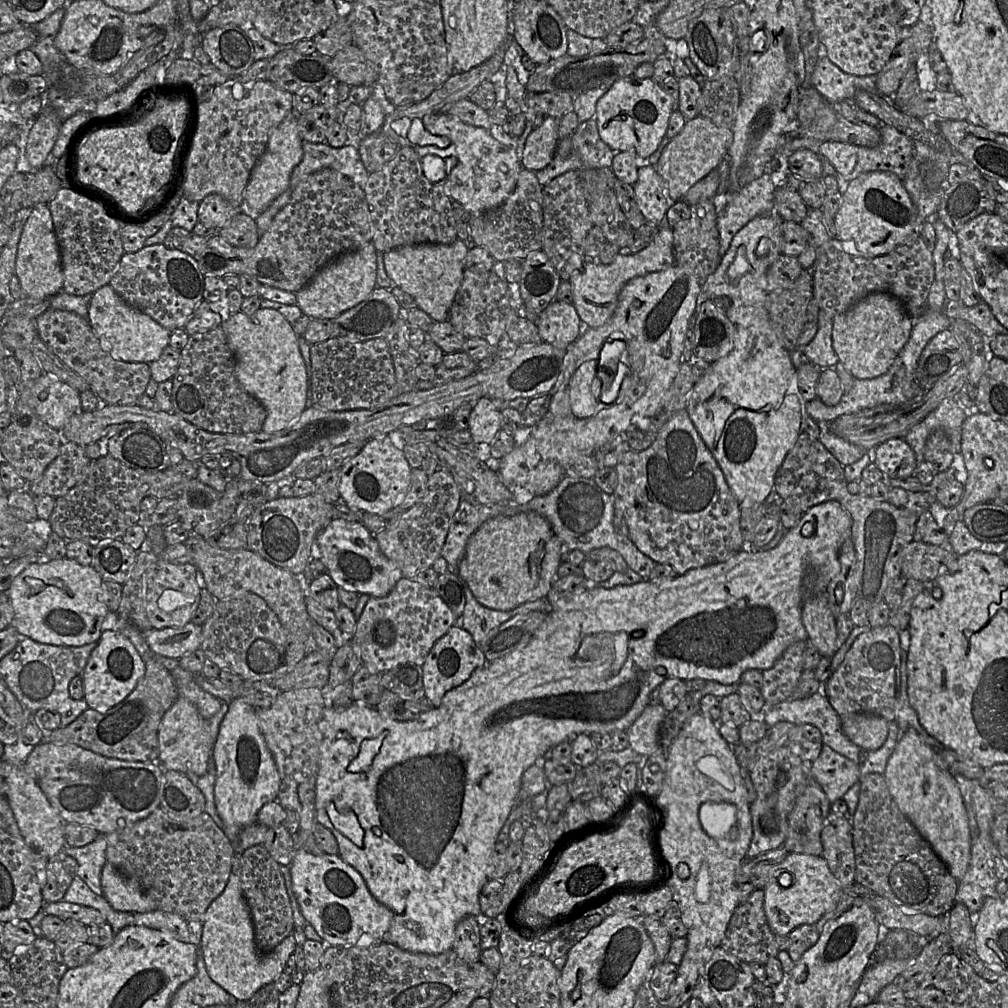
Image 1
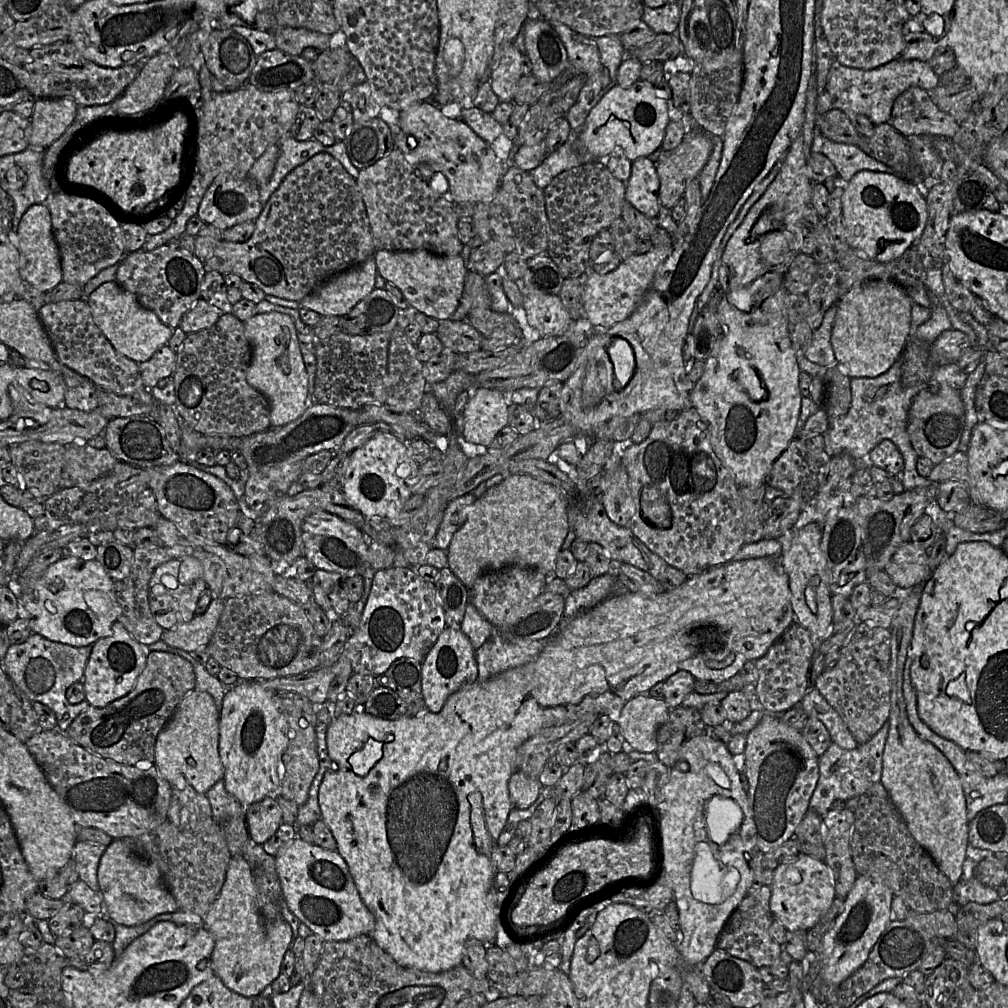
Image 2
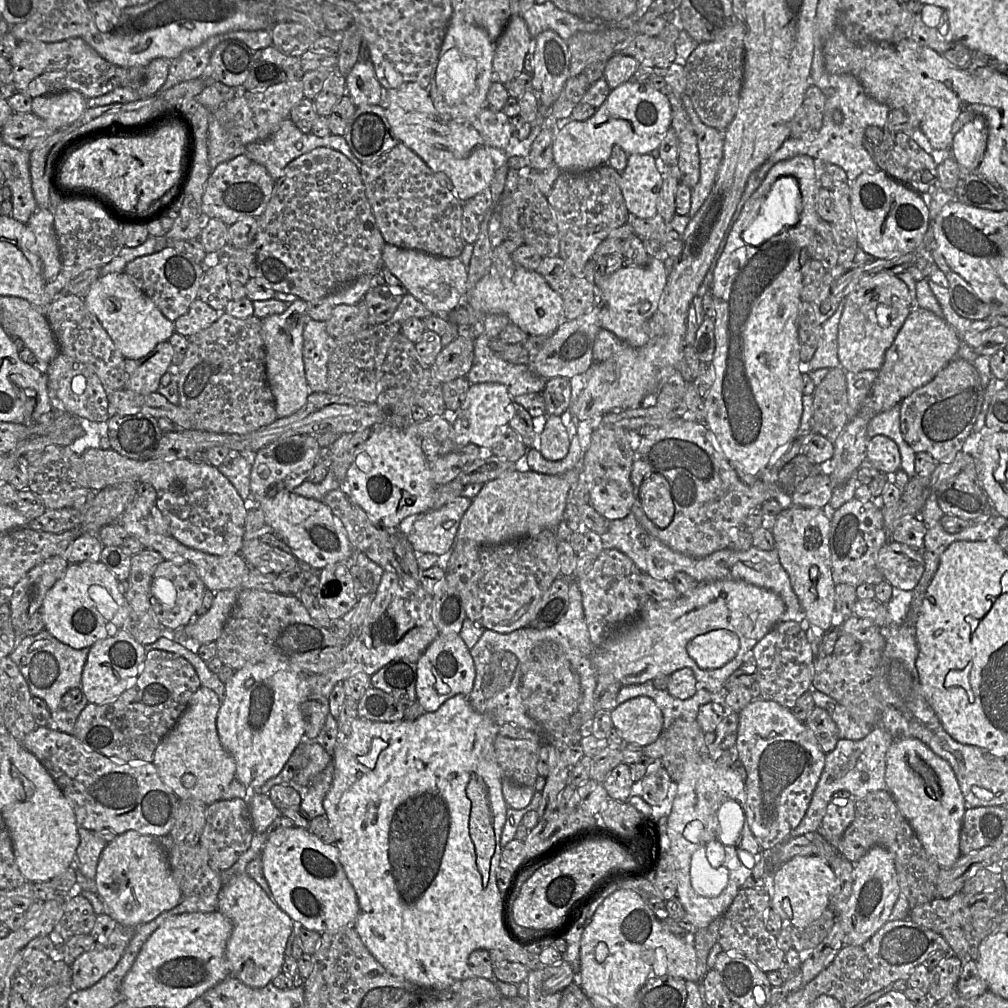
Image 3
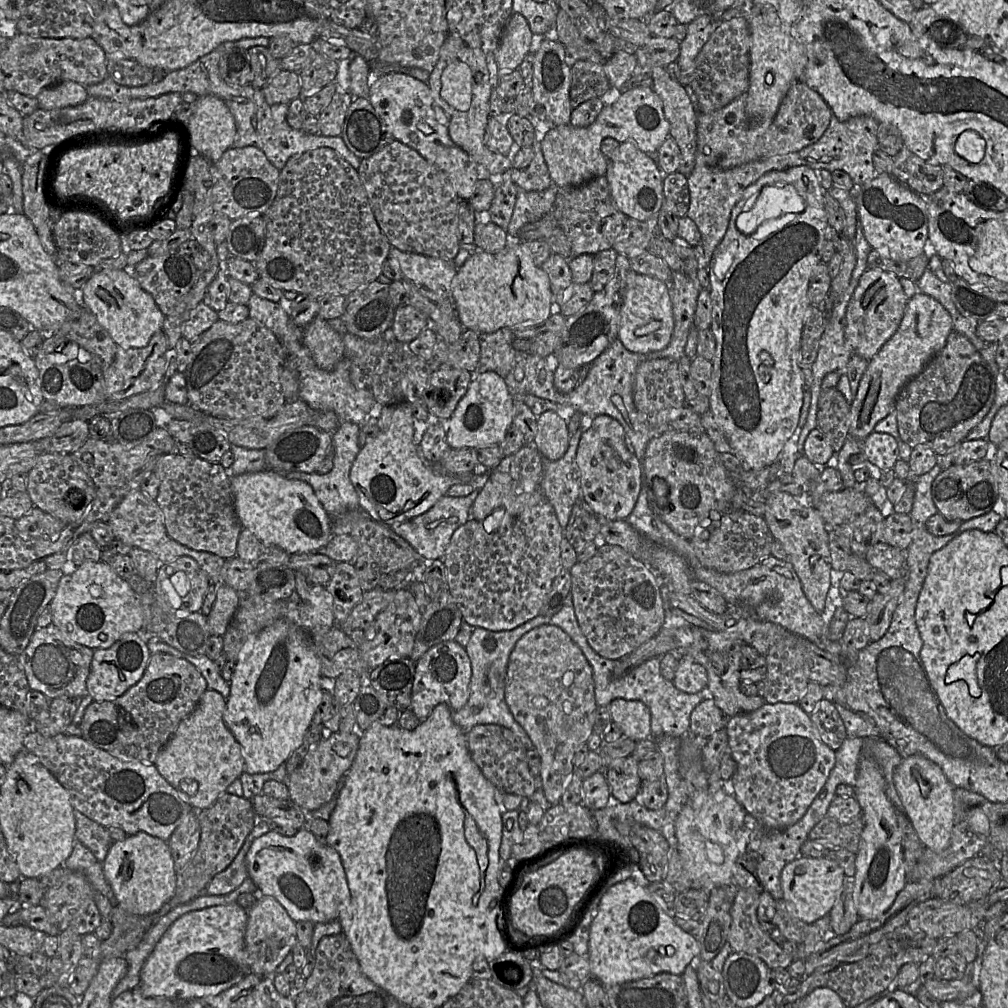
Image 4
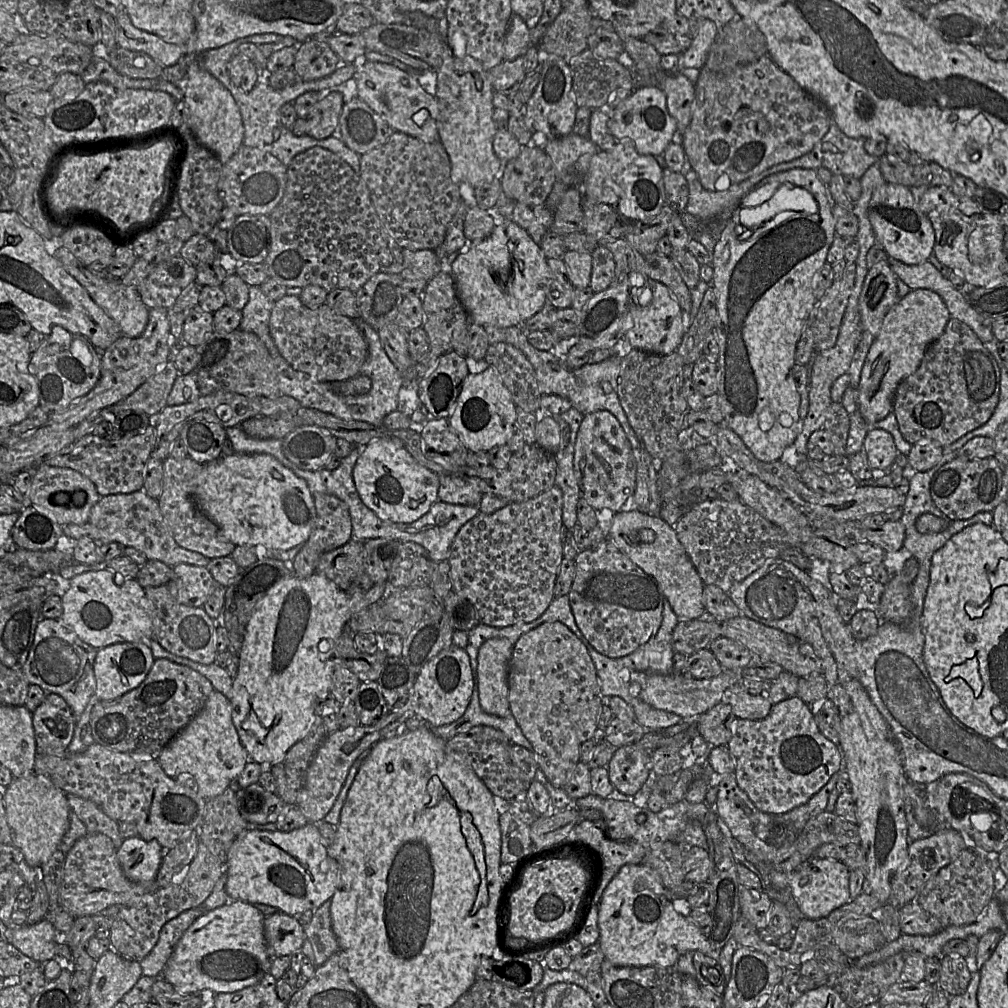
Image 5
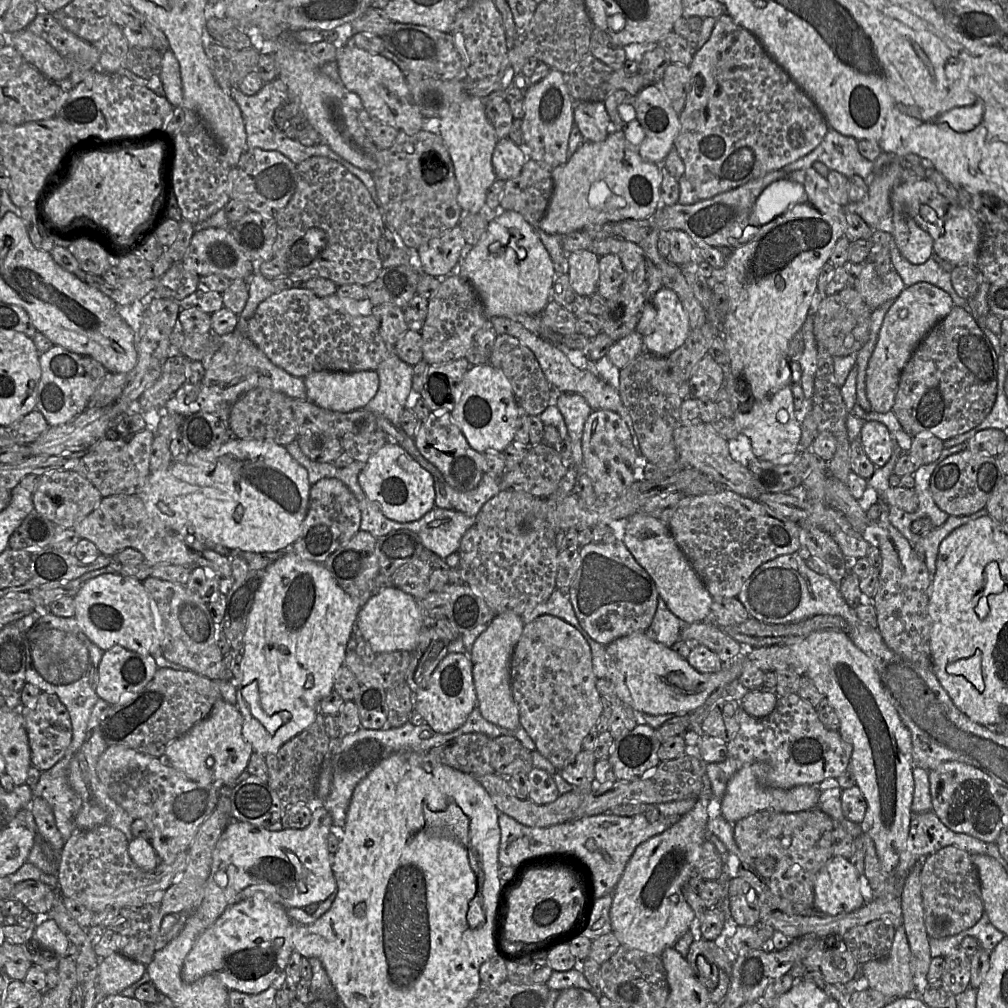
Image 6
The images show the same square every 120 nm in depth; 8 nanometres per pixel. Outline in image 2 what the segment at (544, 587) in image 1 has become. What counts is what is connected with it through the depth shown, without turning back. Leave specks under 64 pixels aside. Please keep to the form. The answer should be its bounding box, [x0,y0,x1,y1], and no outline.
[446,474,569,590]

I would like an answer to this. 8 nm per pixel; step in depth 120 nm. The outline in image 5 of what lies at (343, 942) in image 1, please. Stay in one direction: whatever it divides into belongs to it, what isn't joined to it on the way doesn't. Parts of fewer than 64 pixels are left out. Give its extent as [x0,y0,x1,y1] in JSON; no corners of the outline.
[224,822,340,915]

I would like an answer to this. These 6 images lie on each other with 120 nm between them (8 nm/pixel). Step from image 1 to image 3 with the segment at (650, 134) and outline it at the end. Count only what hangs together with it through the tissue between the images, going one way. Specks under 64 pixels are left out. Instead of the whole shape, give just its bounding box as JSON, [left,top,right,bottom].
[553,81,671,172]

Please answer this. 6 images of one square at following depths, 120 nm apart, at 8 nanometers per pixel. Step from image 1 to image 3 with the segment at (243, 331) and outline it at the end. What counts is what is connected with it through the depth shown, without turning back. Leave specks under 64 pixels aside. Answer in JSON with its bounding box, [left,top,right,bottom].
[262,299,310,418]

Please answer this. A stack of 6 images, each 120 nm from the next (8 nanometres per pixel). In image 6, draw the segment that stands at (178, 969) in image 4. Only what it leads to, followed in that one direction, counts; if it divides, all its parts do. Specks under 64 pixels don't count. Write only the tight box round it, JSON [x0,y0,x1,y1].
[181,893,295,994]

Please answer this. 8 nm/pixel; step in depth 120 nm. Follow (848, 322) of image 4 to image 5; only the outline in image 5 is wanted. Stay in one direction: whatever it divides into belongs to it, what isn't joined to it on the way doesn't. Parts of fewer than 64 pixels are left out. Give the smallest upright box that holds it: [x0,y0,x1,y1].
[860,261,900,337]

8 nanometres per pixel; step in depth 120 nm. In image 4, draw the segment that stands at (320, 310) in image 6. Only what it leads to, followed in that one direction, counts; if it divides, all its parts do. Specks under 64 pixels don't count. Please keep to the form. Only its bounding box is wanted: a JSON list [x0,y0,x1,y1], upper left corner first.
[302,316,344,370]

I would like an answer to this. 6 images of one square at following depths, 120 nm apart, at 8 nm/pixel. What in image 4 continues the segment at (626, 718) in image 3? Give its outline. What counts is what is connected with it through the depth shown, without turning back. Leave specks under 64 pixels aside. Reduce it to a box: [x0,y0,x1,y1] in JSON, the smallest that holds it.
[609,699,651,741]

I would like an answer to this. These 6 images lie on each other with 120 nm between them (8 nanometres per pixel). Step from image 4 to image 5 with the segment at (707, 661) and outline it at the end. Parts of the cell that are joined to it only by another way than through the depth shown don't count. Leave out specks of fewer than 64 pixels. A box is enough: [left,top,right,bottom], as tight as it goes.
[724,683,773,720]

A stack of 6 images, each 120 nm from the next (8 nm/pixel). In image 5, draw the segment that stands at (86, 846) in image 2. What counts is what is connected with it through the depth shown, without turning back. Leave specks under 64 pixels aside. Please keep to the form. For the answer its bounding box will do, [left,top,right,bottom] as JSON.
[66,794,124,849]

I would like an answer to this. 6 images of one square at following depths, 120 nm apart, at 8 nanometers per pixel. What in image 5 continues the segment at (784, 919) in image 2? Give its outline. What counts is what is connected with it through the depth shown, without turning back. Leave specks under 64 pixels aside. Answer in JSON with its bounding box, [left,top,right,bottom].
[788,858,851,920]

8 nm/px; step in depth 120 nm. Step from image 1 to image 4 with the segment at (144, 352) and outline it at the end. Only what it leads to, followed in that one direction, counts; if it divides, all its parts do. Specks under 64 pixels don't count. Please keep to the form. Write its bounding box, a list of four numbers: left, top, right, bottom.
[78,270,165,349]

